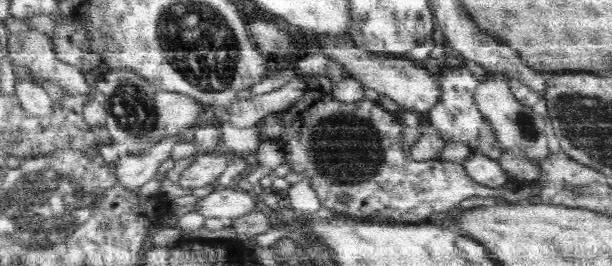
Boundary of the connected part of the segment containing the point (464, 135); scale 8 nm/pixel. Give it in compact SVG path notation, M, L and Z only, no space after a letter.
M439 64L437 65L436 75L439 86L442 86L443 94L442 101L439 102L440 111L432 113L434 121L430 126L440 131L440 135L444 137L446 144L448 142L464 142L473 151L478 146L480 129L485 121L475 103L476 86L478 86L479 81L463 65L448 69Z

